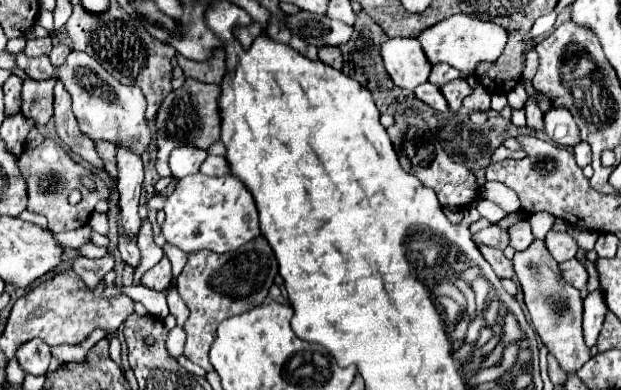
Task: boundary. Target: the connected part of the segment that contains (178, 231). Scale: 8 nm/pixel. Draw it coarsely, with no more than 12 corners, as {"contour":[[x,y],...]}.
{"contour":[[192,174],[164,206],[184,252],[232,252],[260,236],[246,186]]}

